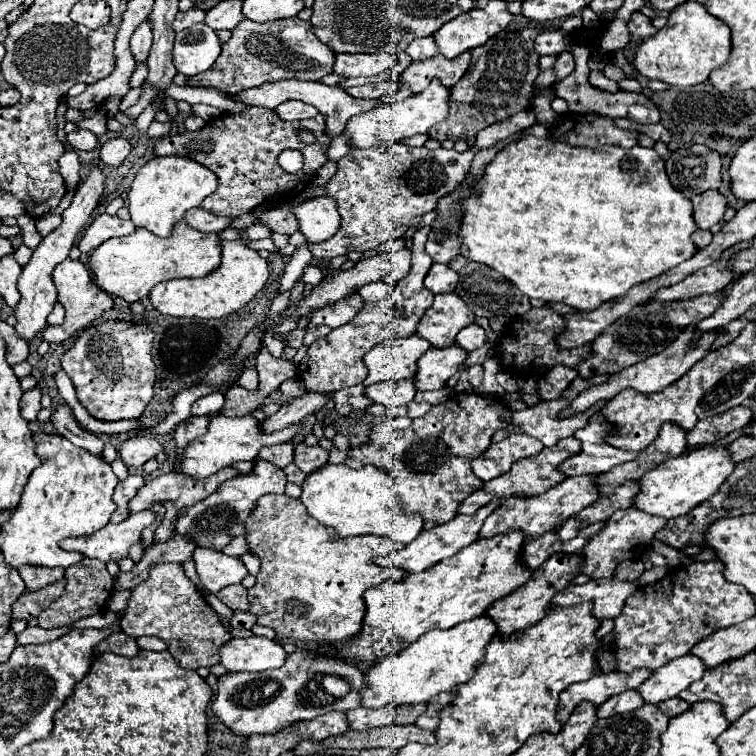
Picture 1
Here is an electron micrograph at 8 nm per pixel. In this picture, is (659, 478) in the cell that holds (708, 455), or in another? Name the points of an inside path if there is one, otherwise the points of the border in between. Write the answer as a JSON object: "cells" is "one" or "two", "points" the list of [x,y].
{"cells":"one","points":[[684,469]]}

